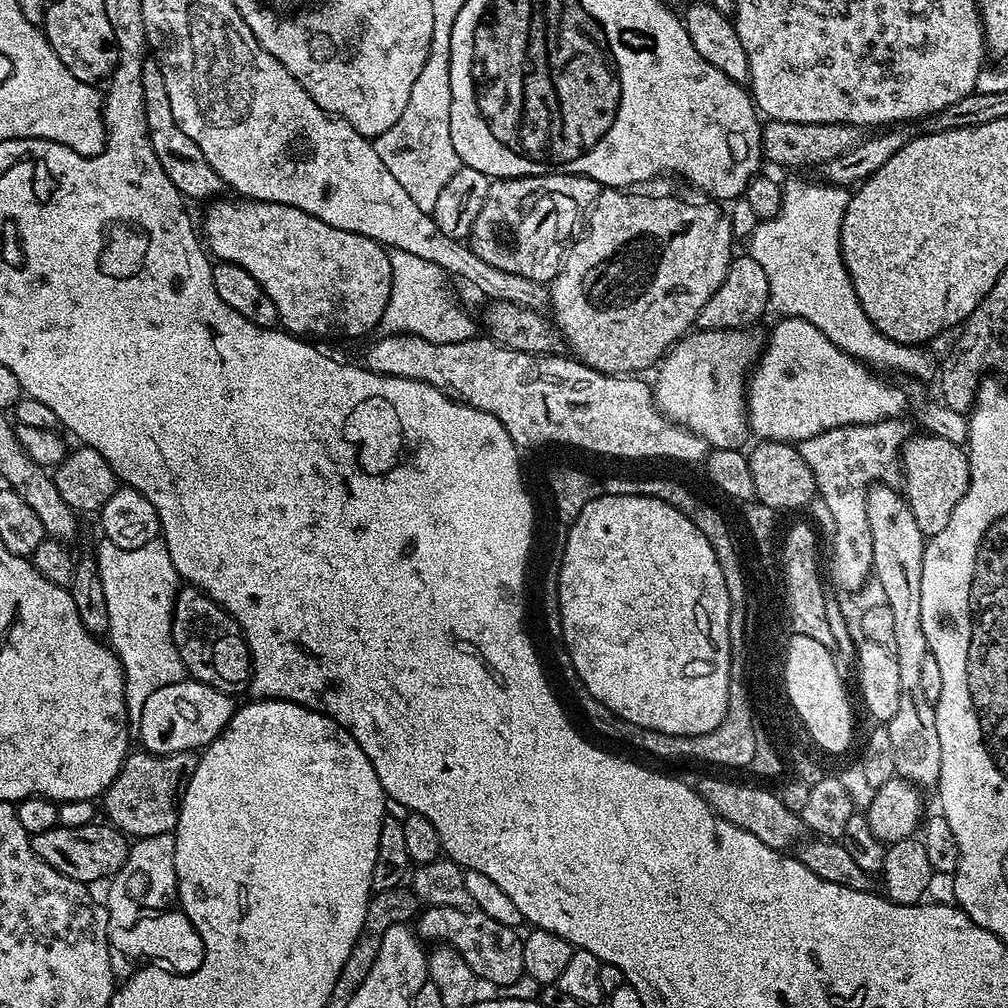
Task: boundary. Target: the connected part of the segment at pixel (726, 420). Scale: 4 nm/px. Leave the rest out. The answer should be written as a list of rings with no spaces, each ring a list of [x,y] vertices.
[[[743,328],[692,330],[683,340],[677,340],[659,361],[660,373],[654,379],[656,405],[661,413],[673,424],[682,424],[714,442],[715,447],[740,448],[740,432],[749,431],[746,381],[762,352],[761,341],[756,341],[754,333]]]

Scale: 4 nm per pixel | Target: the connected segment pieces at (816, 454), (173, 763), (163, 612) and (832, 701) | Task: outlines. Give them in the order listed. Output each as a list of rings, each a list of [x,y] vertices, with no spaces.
[[[904,420],[850,424],[826,430],[798,444],[814,474],[819,499],[826,502],[832,522],[832,580],[840,588],[863,588],[872,572],[872,535],[866,518],[870,482],[892,482],[902,468],[902,449],[910,438]]]
[[[143,750],[129,751],[120,772],[102,797],[104,812],[108,815],[105,816],[107,823],[119,828],[129,838],[166,834],[167,832],[175,833],[176,823],[180,817],[180,798],[186,790],[189,778],[194,774],[197,759],[196,752],[157,754]]]
[[[153,542],[136,551],[116,550],[112,554],[109,560],[99,561],[108,611],[106,640],[124,667],[124,706],[129,721],[139,722],[142,706],[146,706],[146,698],[154,690],[179,684],[186,676],[180,651],[172,641],[178,577],[163,542]]]
[[[797,636],[792,639],[790,667],[786,682],[793,690],[794,706],[800,707],[800,716],[808,719],[808,729],[814,733],[813,744],[821,753],[844,752],[852,744],[852,704],[848,701],[846,682],[838,676],[832,650],[811,644],[812,638]]]

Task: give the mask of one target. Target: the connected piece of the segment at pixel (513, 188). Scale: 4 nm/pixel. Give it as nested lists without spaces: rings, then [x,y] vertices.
[[[565,172],[493,179],[488,185],[486,202],[482,202],[478,218],[474,218],[471,250],[490,266],[547,285],[564,264],[571,232],[582,220],[580,208],[587,209],[595,204],[601,191],[601,184],[594,182],[594,178],[571,176]]]

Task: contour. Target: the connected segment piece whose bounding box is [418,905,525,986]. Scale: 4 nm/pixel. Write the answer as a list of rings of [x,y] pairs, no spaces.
[[[452,905],[425,907],[419,913],[419,920],[418,932],[425,941],[437,940],[458,950],[458,954],[466,958],[466,966],[470,966],[470,970],[474,970],[474,974],[481,981],[489,980],[492,984],[508,986],[525,973],[523,939],[521,933],[516,933],[517,929],[513,925],[494,922],[494,918],[479,910],[468,911]]]

